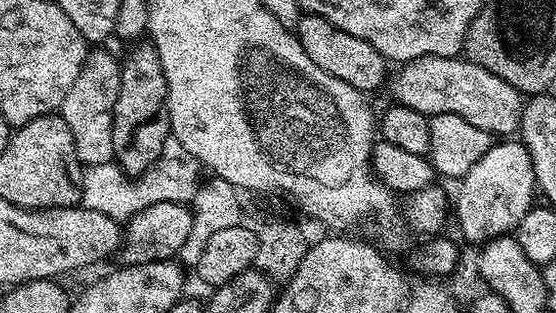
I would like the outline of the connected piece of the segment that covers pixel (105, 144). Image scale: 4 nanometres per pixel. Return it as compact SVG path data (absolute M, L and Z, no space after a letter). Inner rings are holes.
M97 50L94 54L93 51L86 53L81 71L75 76L75 84L61 101L59 114L67 122L67 126L74 137L77 161L86 167L98 166L113 158L113 109L115 108L115 96L119 96L120 79L121 63L116 57L113 59L105 50Z

